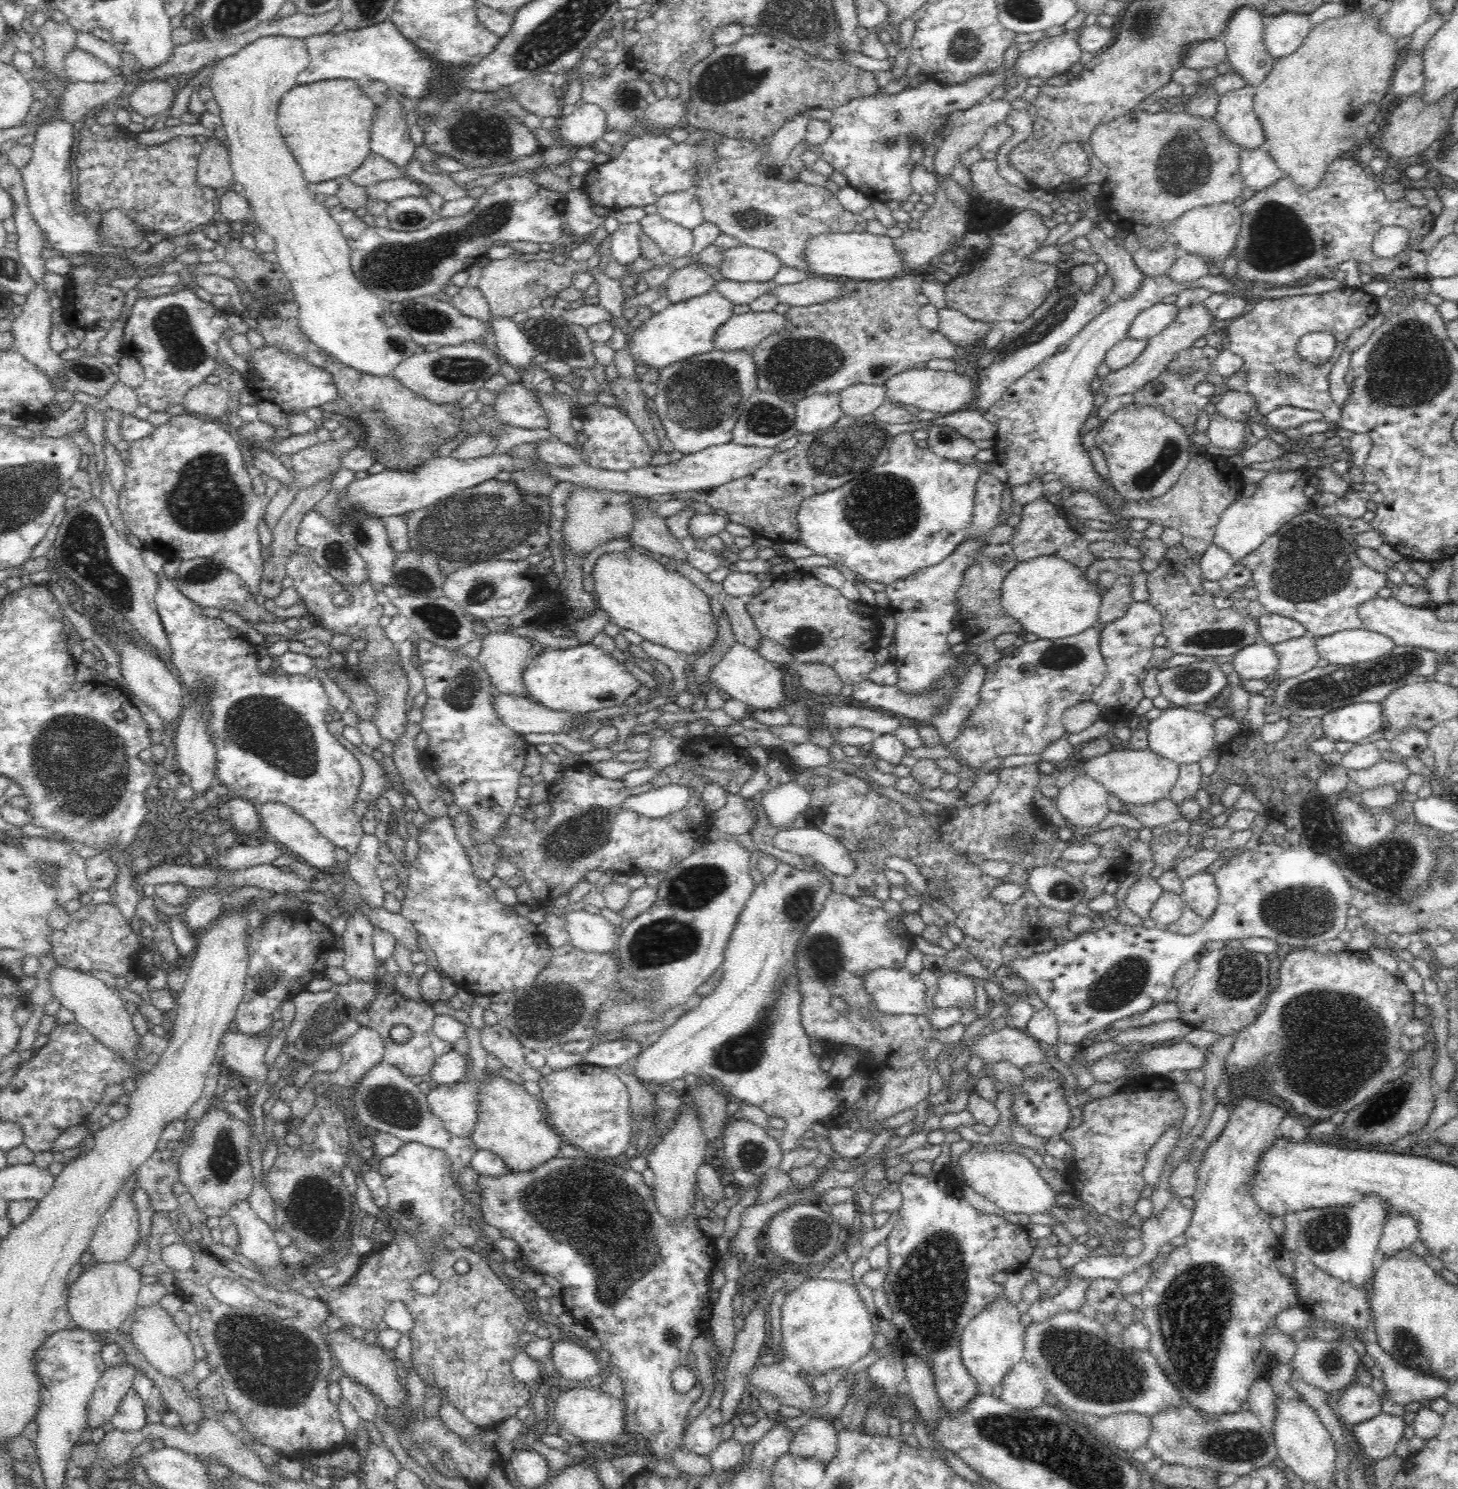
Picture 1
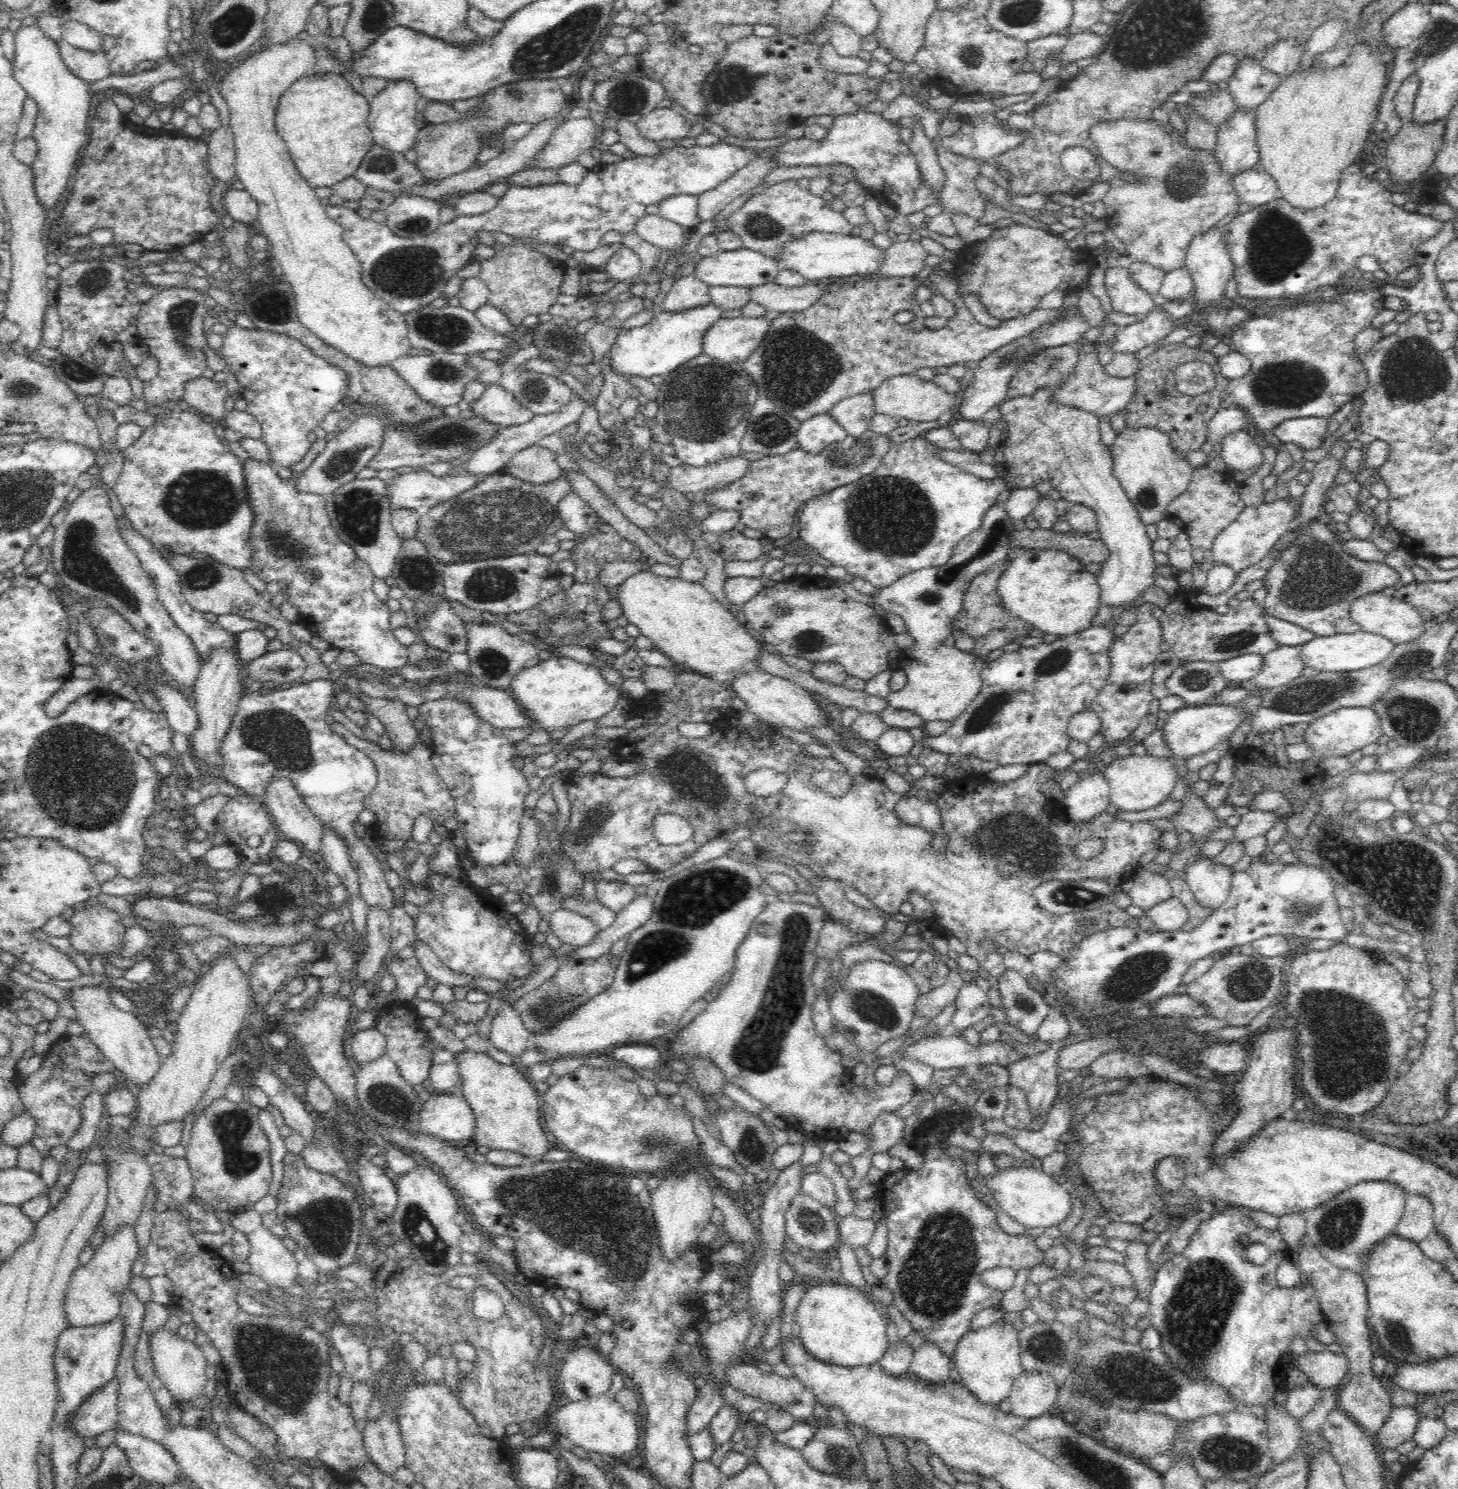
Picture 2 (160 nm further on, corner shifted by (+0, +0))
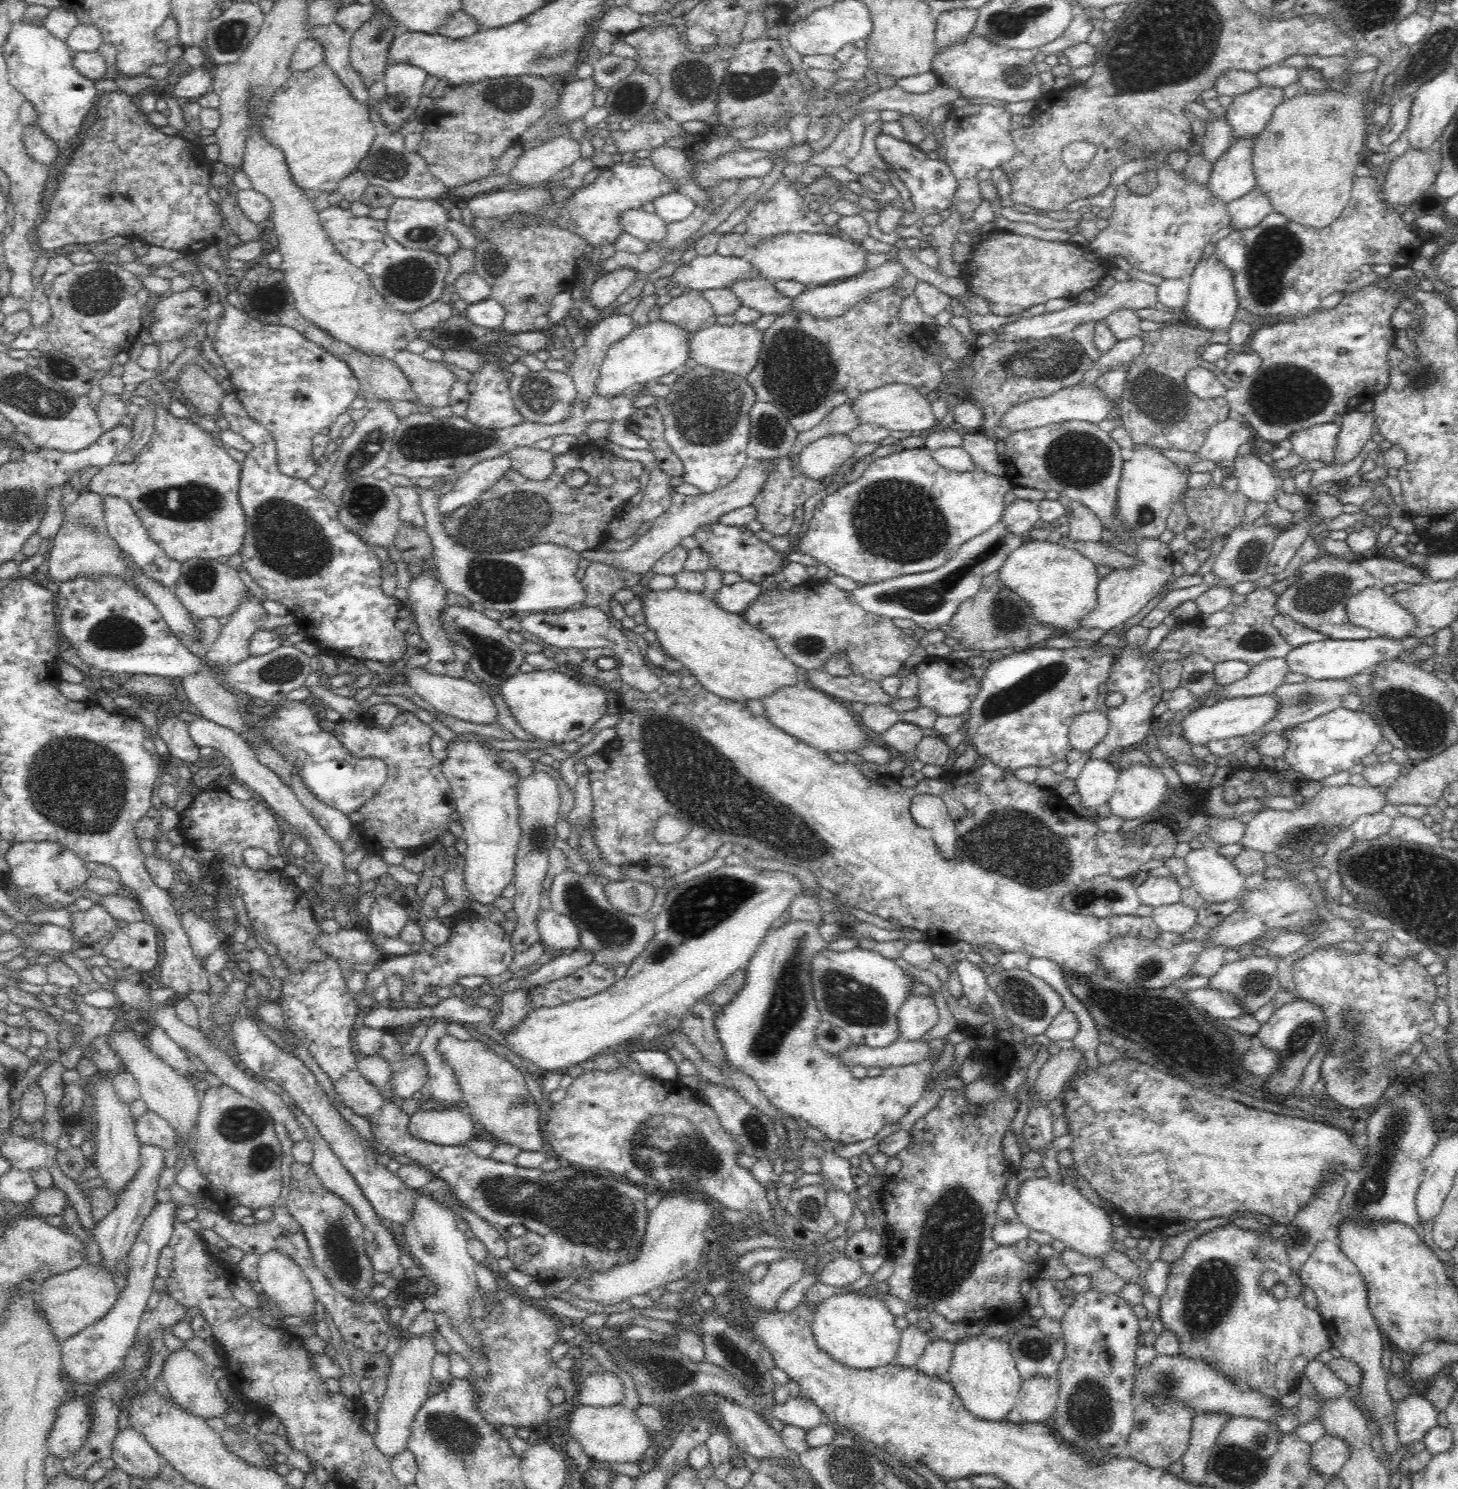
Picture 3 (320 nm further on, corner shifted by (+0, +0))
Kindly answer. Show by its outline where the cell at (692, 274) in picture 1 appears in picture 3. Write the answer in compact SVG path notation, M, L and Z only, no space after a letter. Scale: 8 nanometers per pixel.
M687 290L661 308L662 321L682 327L688 336L703 328L710 328L710 325L716 324L716 318L710 303L696 290Z

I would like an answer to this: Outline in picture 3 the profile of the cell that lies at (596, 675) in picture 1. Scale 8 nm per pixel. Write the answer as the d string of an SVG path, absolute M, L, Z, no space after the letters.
M562 671L518 672L496 688L516 724L536 740L574 742L604 716L606 690L592 683L582 684Z

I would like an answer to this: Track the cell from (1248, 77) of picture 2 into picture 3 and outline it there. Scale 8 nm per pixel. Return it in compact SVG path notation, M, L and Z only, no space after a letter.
M1260 85L1251 93L1235 98L1227 108L1227 122L1232 132L1231 144L1247 140L1252 146L1270 126L1274 109L1283 101L1283 90Z

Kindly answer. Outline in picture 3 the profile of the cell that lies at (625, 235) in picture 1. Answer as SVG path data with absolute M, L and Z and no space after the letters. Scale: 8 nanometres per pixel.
M624 267L614 272L603 273L591 287L589 300L591 306L602 314L610 312L616 299L629 288L634 281L636 271Z

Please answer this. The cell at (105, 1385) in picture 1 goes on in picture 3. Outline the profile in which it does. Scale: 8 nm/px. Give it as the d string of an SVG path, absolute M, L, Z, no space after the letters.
M82 1397L60 1405L47 1439L47 1455L67 1461L84 1447L90 1428L88 1403Z

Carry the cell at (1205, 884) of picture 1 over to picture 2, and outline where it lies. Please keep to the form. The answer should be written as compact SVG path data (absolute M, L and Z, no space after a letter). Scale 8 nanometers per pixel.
M1196 851L1184 872L1184 880L1200 906L1217 909L1230 894L1234 870Z

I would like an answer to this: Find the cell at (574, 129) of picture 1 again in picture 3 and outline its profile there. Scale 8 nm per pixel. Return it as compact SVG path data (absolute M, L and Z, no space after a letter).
M558 138L558 140L550 142L550 144L525 150L517 158L517 161L508 173L510 183L514 183L516 188L521 188L552 181L560 170L564 170L564 168L568 168L568 166L576 162L577 158L581 155L580 148L579 143L572 138Z

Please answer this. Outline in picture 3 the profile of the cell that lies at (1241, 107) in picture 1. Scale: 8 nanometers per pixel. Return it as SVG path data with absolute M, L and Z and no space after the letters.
M1238 140L1212 165L1208 191L1228 206L1246 196L1256 187L1252 166L1253 146L1247 140Z

